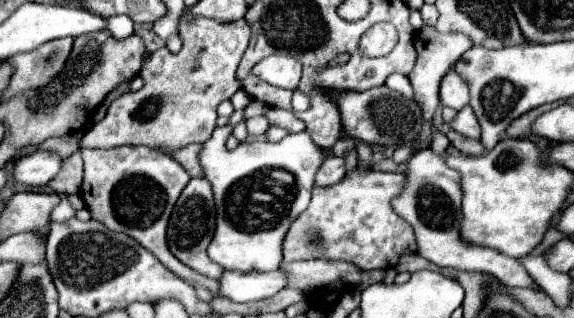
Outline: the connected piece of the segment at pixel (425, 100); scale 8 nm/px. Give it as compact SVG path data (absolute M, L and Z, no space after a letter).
M424 26L420 32L416 32L414 36L414 48L418 52L418 60L414 70L408 74L412 86L414 86L414 96L422 106L424 112L424 120L430 122L434 116L434 110L438 106L438 90L440 90L440 80L442 76L454 66L454 62L468 50L472 48L472 40L468 40L468 36L452 32L452 34L440 34L436 28L432 26Z

